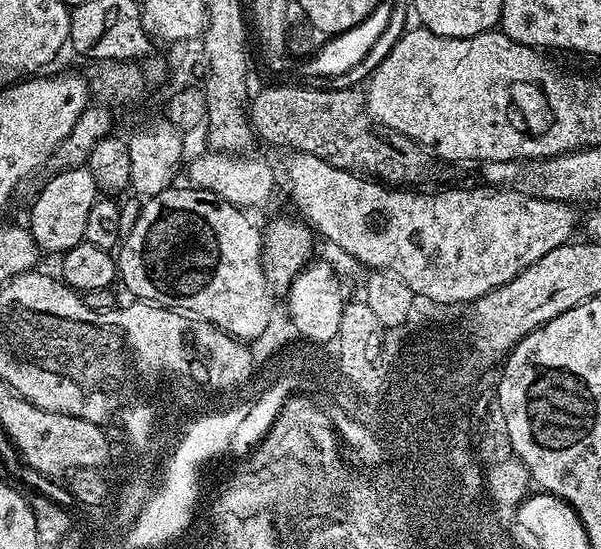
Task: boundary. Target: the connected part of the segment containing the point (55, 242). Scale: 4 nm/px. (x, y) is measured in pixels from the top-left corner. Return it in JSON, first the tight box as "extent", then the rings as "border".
{"extent":[29,167,100,255],"border":[[[86,167],[60,169],[52,174],[31,205],[29,228],[40,251],[44,254],[62,255],[80,245],[86,238],[89,211],[94,207],[100,192]]]}

